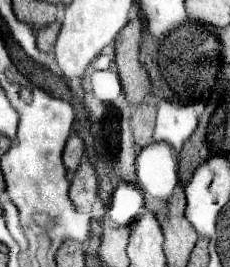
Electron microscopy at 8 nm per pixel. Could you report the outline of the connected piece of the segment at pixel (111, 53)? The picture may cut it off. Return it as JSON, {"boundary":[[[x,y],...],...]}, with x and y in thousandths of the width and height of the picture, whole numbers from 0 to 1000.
{"boundary":[[[509,139],[500,157],[457,176],[409,228],[404,247],[422,266],[448,266],[448,258],[465,258],[465,251],[491,236],[500,258],[509,258],[509,281],[517,281],[517,251],[509,251],[509,184],[517,184],[517,176],[500,176],[500,161],[509,161]]]}

